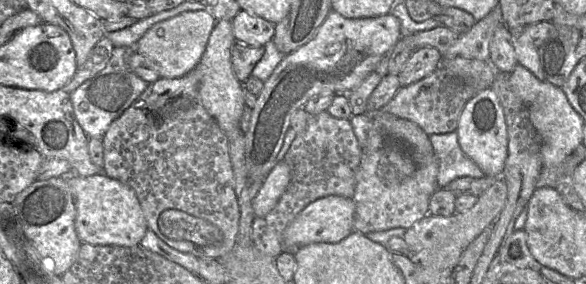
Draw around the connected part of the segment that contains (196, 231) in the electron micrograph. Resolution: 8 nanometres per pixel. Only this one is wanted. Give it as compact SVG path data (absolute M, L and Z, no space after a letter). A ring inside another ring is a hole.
M192 69L178 78L160 78L148 83L144 92L109 126L103 136L104 174L130 186L136 193L144 213L147 226L168 246L197 258L222 259L234 247L239 231L240 209L234 190L234 176L228 152L228 139L215 119L206 111L199 93L201 83L200 71Z

